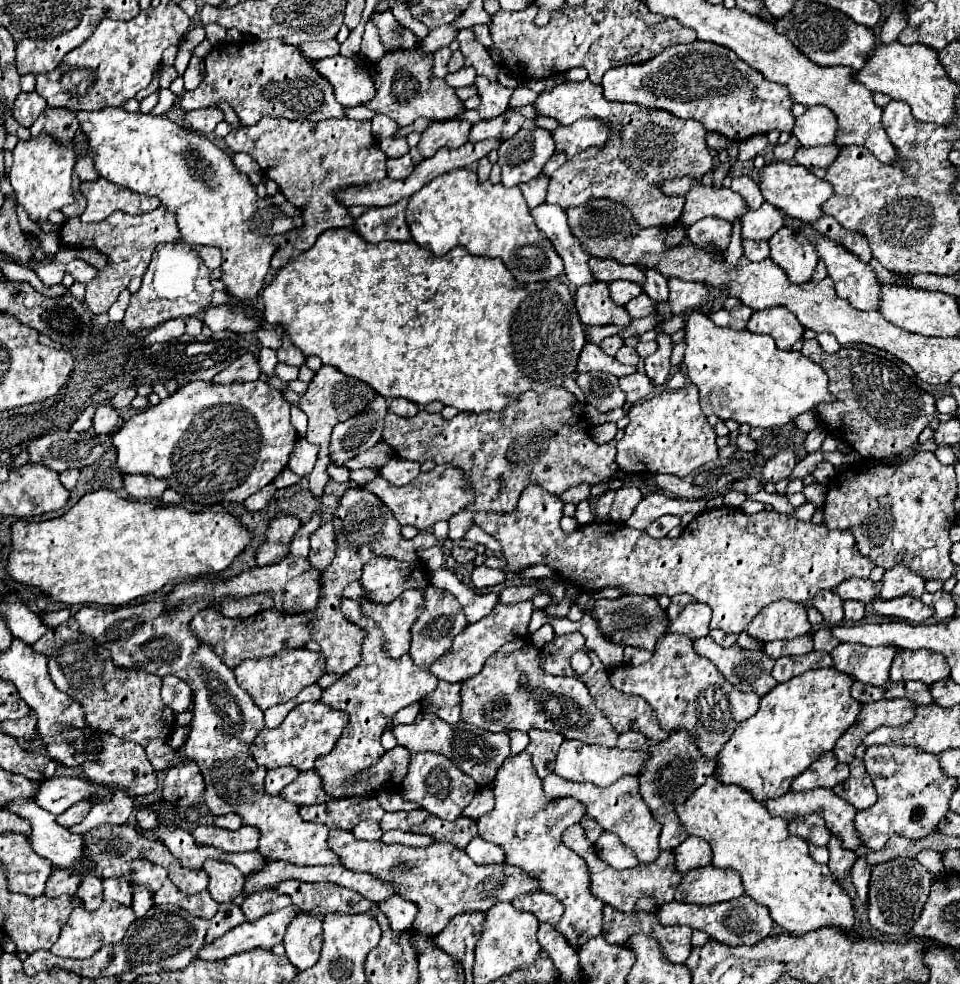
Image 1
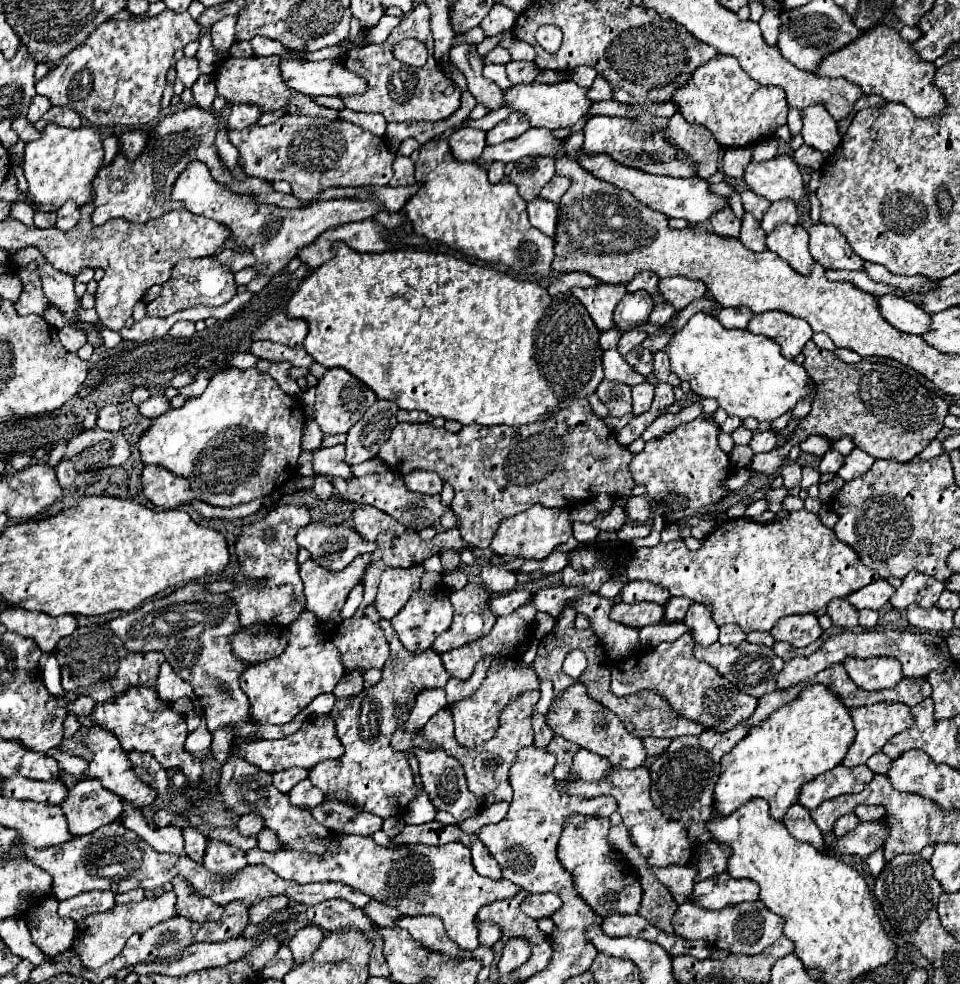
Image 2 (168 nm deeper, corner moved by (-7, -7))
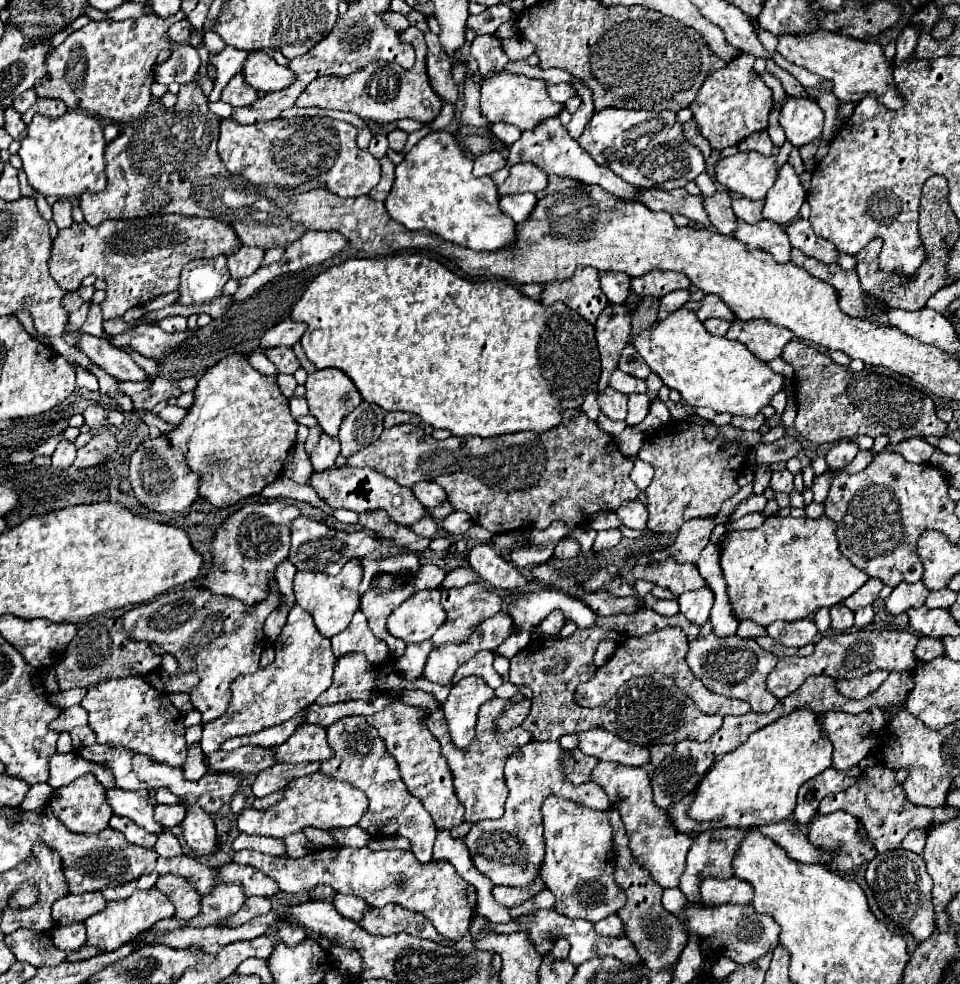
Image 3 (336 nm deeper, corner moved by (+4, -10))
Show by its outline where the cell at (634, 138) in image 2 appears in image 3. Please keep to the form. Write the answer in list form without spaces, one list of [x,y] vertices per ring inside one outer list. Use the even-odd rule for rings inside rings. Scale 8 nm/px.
[[[605,108],[591,116],[577,142],[595,158],[597,164],[611,168],[617,176],[643,190],[683,188],[705,170],[701,152],[681,138],[681,124],[671,110],[647,112]]]

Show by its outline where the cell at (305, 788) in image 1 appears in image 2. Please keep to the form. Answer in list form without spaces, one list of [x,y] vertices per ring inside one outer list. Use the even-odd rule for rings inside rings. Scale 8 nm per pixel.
[[[310,779],[300,781],[288,795],[290,795],[292,805],[296,805],[296,807],[308,805],[310,809],[314,809],[314,807],[318,807],[320,803],[324,803],[324,793],[322,793],[322,791],[316,791],[316,787],[312,787]]]

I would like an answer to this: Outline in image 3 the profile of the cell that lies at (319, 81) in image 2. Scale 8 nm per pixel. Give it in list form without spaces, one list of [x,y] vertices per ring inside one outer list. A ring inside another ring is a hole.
[[[249,52],[243,74],[251,86],[265,92],[287,90],[295,80],[295,72],[289,66],[277,64],[273,58],[267,58],[263,52]]]

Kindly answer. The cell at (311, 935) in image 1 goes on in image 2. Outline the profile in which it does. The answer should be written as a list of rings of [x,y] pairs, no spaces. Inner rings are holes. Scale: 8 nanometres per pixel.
[[[308,925],[304,929],[298,929],[296,935],[290,939],[290,951],[296,961],[308,961],[320,941],[324,939],[324,933],[316,925]]]

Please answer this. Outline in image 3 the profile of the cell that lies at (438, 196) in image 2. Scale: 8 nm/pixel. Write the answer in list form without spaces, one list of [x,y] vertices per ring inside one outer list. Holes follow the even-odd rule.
[[[441,130],[441,134],[427,134],[397,166],[395,184],[385,200],[385,208],[389,216],[407,230],[429,230],[447,242],[475,252],[511,248],[517,240],[517,224],[501,212],[497,184],[489,176],[475,178],[471,170],[471,156],[461,150],[447,130]]]

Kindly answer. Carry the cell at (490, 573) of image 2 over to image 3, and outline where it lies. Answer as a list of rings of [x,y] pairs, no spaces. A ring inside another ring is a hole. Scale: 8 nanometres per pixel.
[[[477,544],[469,552],[469,564],[479,574],[479,578],[493,588],[513,590],[525,584],[525,578],[517,572],[517,568],[503,556],[499,556],[489,544]]]

